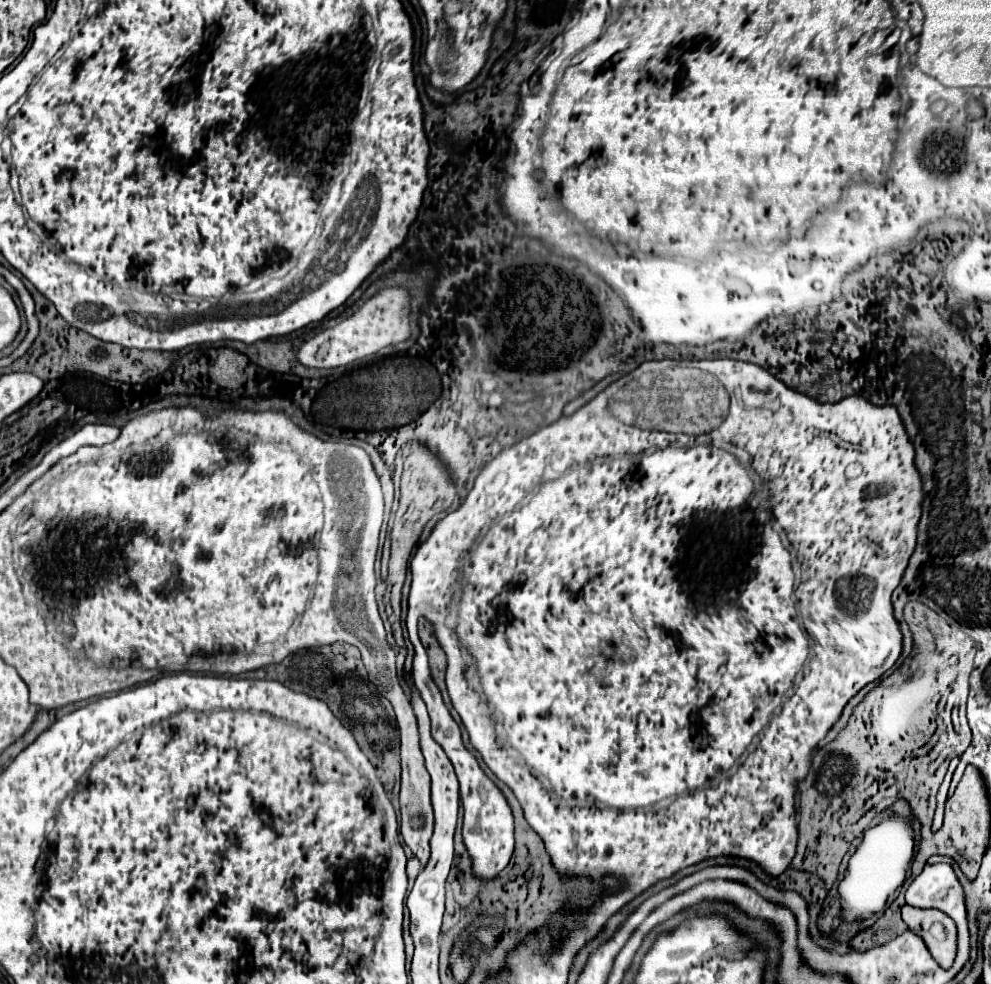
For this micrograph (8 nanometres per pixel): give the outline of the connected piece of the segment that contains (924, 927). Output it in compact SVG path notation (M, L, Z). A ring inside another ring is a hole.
M910 905L902 907L902 921L906 927L922 937L930 955L940 967L952 965L956 955L956 927L954 921L938 909L916 909Z

